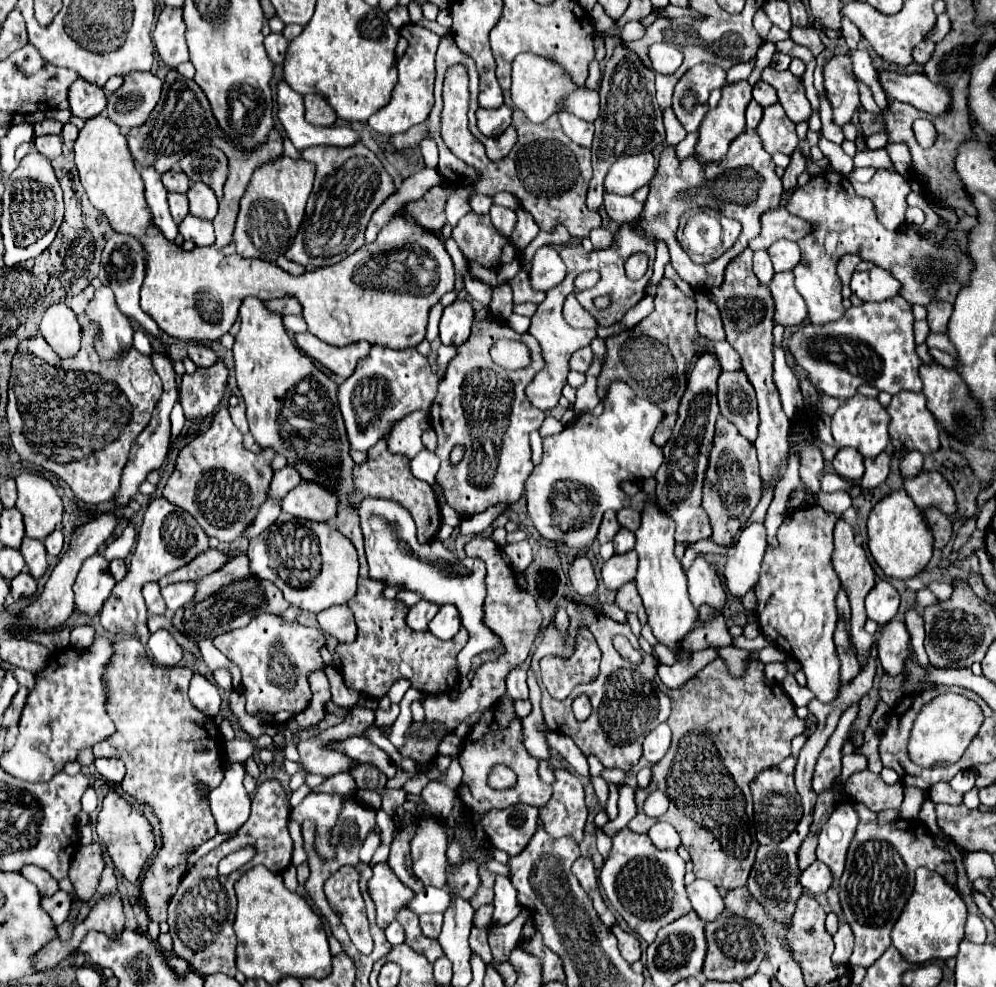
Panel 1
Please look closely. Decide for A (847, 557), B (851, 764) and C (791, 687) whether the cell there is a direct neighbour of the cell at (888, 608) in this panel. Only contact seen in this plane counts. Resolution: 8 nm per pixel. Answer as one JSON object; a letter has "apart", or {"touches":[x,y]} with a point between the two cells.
{"A":{"touches":[865,599]},"B":"apart","C":"apart"}

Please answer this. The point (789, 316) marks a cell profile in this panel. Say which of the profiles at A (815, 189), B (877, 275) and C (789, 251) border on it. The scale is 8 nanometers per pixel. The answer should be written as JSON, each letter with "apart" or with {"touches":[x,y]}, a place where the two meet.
{"A":{"touches":[800,295]},"B":"apart","C":{"touches":[784,271]}}

